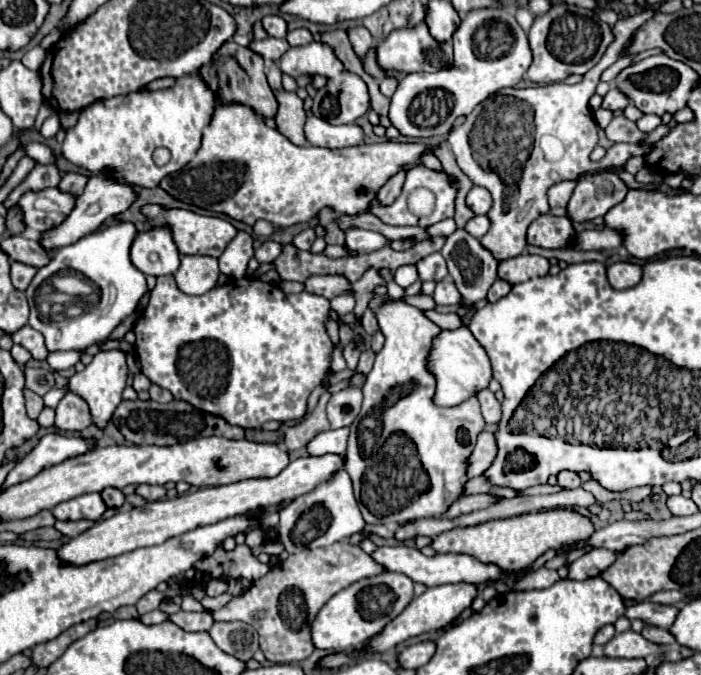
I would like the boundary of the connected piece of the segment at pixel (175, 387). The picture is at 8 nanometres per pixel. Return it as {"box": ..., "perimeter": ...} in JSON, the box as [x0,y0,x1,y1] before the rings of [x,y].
{"box":[134,276,334,428],"perimeter":[[[160,276],[158,282],[156,282],[156,286],[154,286],[154,290],[150,292],[148,306],[144,308],[142,316],[134,324],[134,334],[136,334],[134,352],[136,352],[138,360],[140,360],[142,374],[148,376],[150,382],[158,384],[160,388],[170,390],[176,400],[184,400],[184,402],[196,406],[198,410],[204,410],[206,414],[216,414],[218,418],[224,418],[232,426],[240,426],[240,428],[260,428],[268,420],[286,422],[286,420],[302,418],[306,414],[306,402],[308,402],[310,392],[330,372],[334,344],[332,344],[332,340],[330,340],[328,332],[326,332],[326,320],[328,318],[330,318],[330,300],[320,298],[316,294],[308,294],[308,292],[284,294],[278,286],[268,284],[268,282],[262,282],[258,278],[240,278],[240,280],[234,280],[234,284],[216,286],[216,288],[212,288],[210,292],[206,292],[202,296],[188,296],[188,294],[180,292],[180,288],[174,282],[174,276]]]}

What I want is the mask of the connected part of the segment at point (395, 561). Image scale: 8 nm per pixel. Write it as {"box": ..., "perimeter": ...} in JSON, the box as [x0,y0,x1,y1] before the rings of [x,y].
{"box":[372,546,492,586],"perimeter":[[[396,546],[396,548],[378,548],[372,558],[382,564],[386,570],[390,572],[402,572],[406,574],[408,578],[412,578],[414,582],[420,582],[424,586],[440,586],[440,584],[454,584],[454,582],[468,582],[468,584],[484,584],[484,582],[490,582],[492,580],[492,574],[490,574],[490,564],[484,564],[480,562],[478,558],[472,558],[468,554],[434,554],[432,558],[430,556],[424,556],[418,548],[410,548],[410,546]]]}

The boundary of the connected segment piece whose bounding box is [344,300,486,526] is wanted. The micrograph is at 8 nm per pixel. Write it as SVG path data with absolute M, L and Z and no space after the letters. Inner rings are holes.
M384 302L376 310L380 332L386 338L384 348L376 354L374 368L362 386L364 402L360 418L378 412L380 422L374 426L374 440L366 440L368 426L350 426L348 450L346 450L346 472L354 484L354 496L366 524L404 524L416 518L442 516L452 502L456 502L464 490L462 478L468 470L468 454L476 446L478 434L486 422L480 414L478 398L472 396L456 408L440 408L432 404L436 380L426 368L426 356L430 340L438 336L440 328L430 322L420 310L406 302ZM400 442L414 444L422 468L428 480L410 472L410 448Z

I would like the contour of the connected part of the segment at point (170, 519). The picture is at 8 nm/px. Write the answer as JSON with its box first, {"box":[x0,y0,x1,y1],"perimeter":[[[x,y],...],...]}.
{"box":[58,454,344,564],"perimeter":[[[340,454],[296,458],[278,476],[272,476],[272,478],[248,478],[244,482],[234,482],[232,486],[200,488],[196,492],[182,494],[174,500],[146,502],[144,506],[120,510],[116,516],[96,522],[90,530],[72,538],[68,544],[64,544],[58,550],[58,556],[66,564],[88,564],[94,560],[120,556],[124,552],[130,552],[142,546],[162,544],[168,538],[180,536],[188,530],[196,530],[196,526],[208,526],[208,522],[220,522],[220,518],[232,518],[236,514],[246,514],[248,510],[272,508],[280,502],[308,494],[320,482],[326,482],[328,478],[332,478],[332,474],[336,474],[336,470],[340,470],[342,464],[344,464],[344,456]]]}

